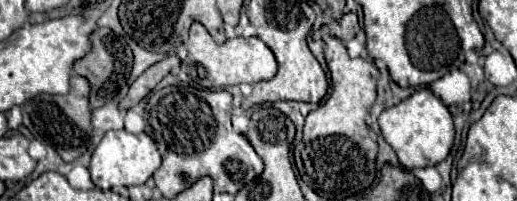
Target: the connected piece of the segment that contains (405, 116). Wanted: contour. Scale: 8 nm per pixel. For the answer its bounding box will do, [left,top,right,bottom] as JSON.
[379,88,455,170]

